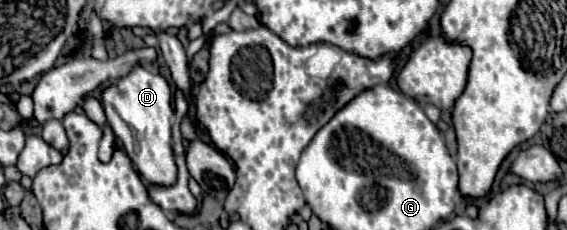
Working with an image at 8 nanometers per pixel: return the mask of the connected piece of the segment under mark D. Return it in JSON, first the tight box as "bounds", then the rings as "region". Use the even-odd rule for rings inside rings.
{"bounds":[101,65,177,185],"region":[[[135,65],[119,81],[103,89],[101,97],[107,123],[125,147],[125,153],[135,163],[137,171],[147,183],[173,185],[177,179],[177,165],[171,147],[171,89],[169,83],[147,65]]]}

